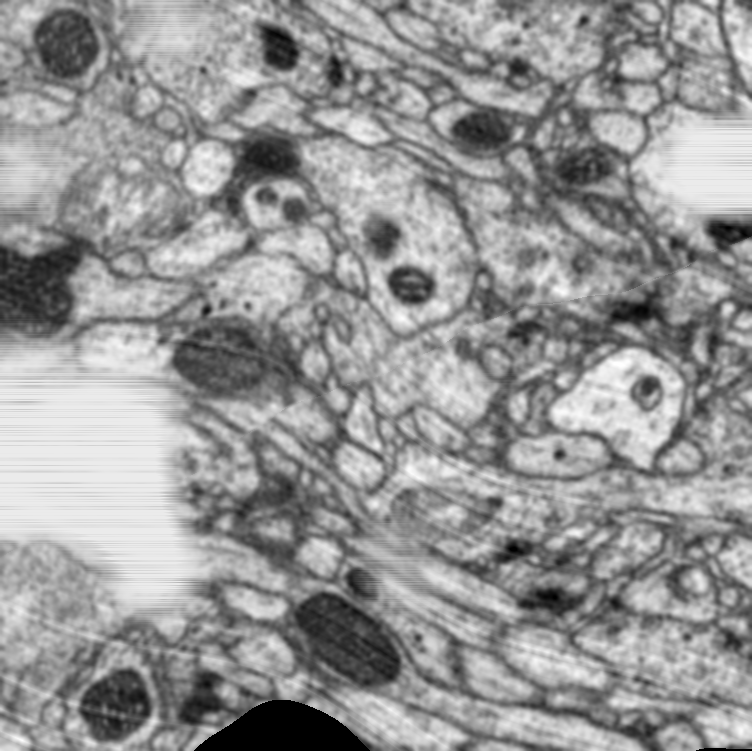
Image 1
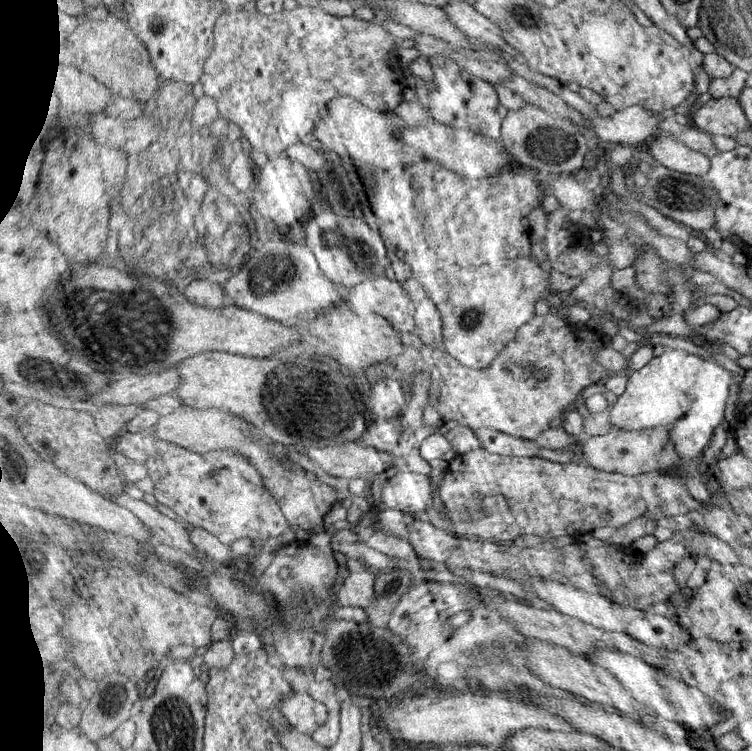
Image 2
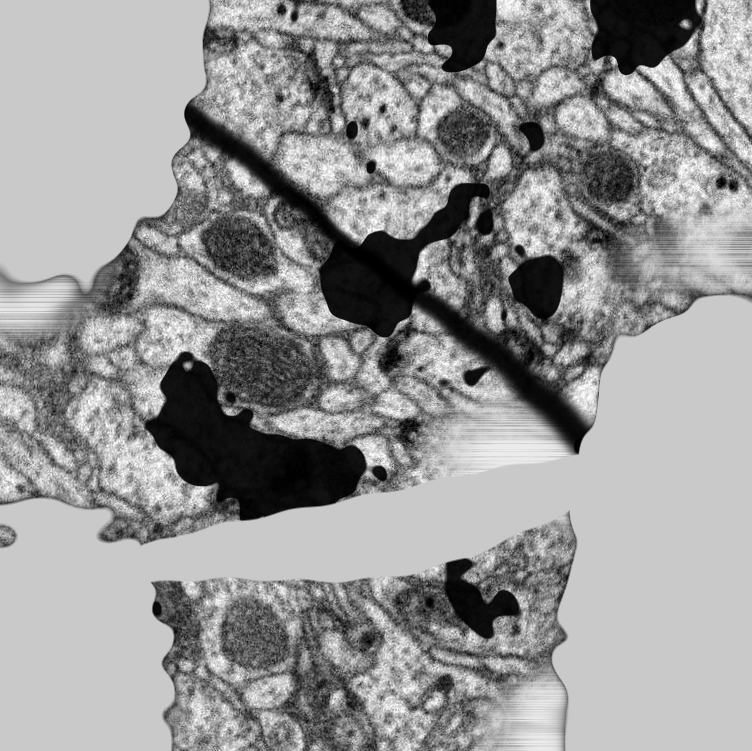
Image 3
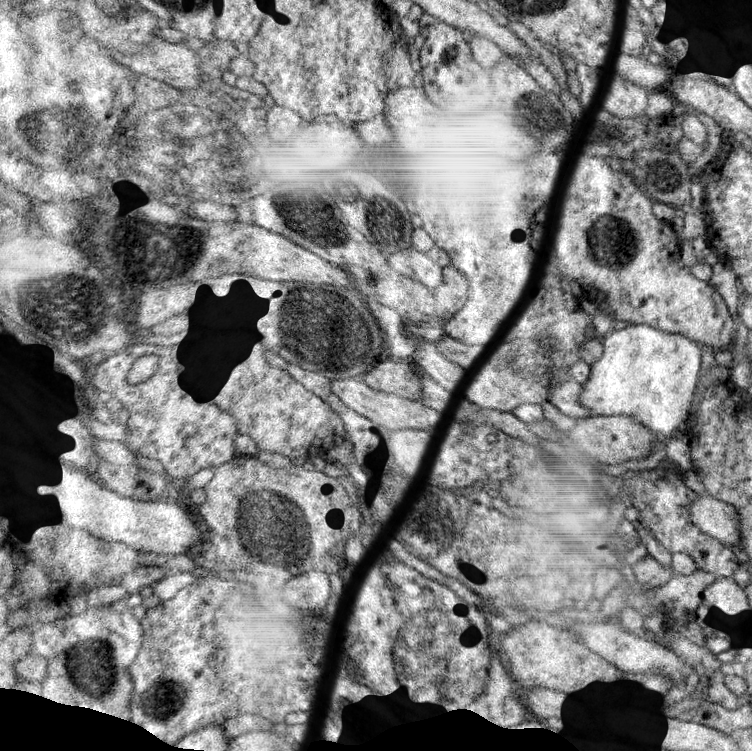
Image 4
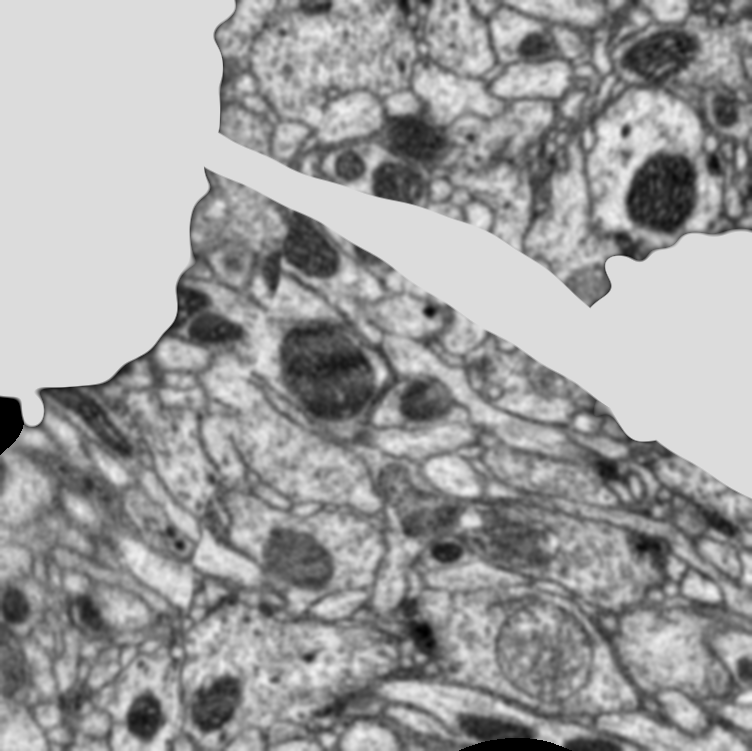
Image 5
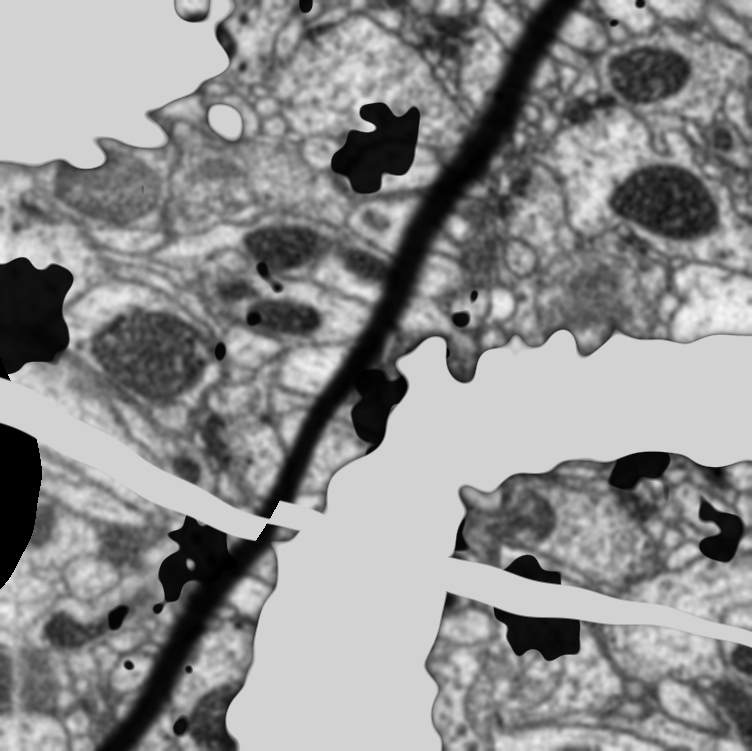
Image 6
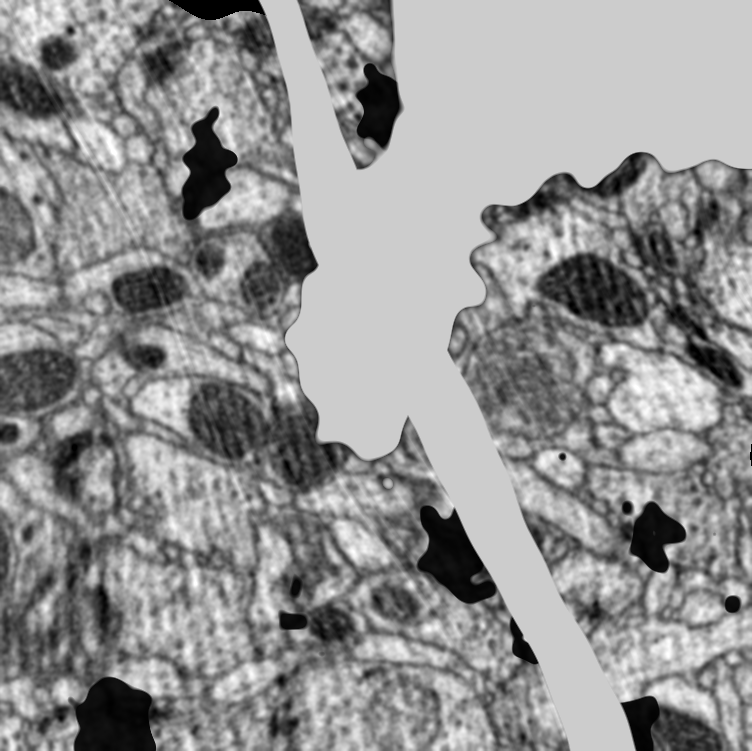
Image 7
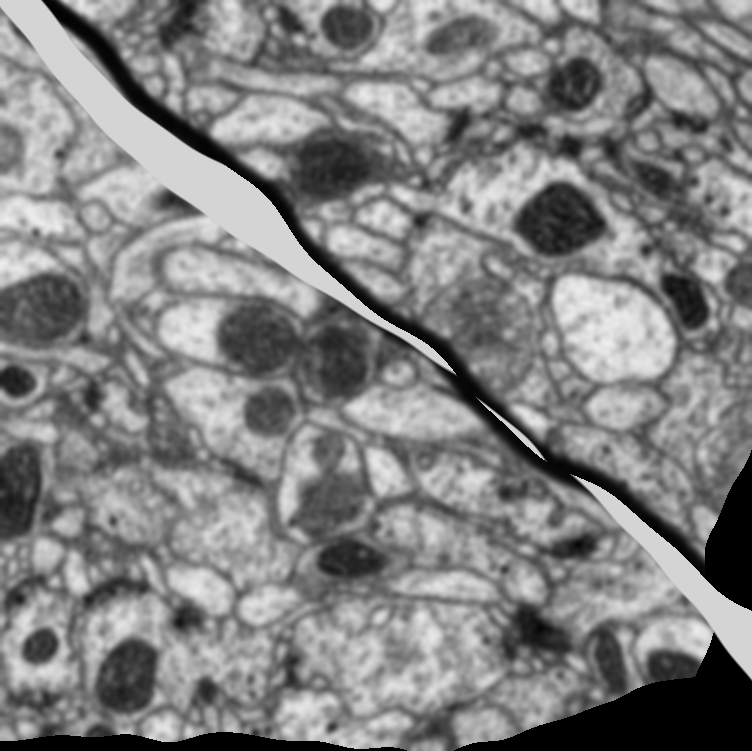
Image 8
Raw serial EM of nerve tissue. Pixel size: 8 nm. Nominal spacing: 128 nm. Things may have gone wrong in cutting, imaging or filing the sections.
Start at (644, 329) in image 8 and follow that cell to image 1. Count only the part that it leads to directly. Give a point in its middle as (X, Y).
(602, 402)

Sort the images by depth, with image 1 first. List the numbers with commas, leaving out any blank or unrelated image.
1, 2, 3, 4, 5, 6, 7, 8

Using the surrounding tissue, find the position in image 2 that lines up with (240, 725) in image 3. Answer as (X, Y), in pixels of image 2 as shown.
(288, 683)

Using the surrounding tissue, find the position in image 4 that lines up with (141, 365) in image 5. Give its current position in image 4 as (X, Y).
(138, 325)

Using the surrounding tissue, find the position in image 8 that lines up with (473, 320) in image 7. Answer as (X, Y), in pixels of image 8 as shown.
(426, 275)

